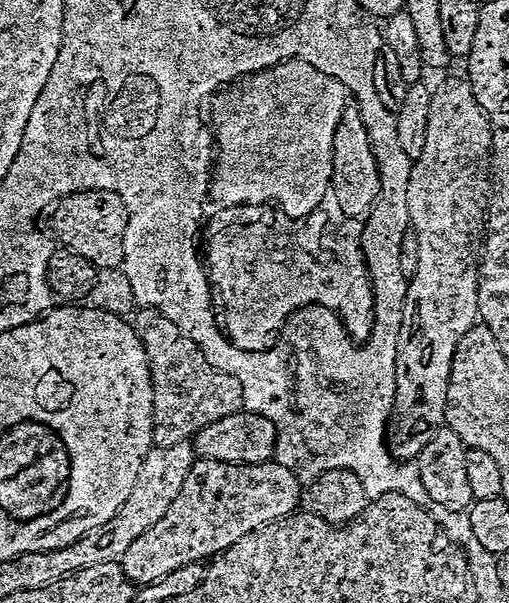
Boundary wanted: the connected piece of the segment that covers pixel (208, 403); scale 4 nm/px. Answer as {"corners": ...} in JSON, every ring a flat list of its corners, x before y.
{"corners":[[139,307,133,315,133,326,141,345,145,349,145,357,151,374,153,385,153,417,151,418,151,442,156,447,168,447,188,442,205,425,213,425,213,421,221,421,221,417,229,417,233,413,244,410,243,383,237,377,209,365,201,353,201,349,189,337,179,334,177,325,152,307]]}

